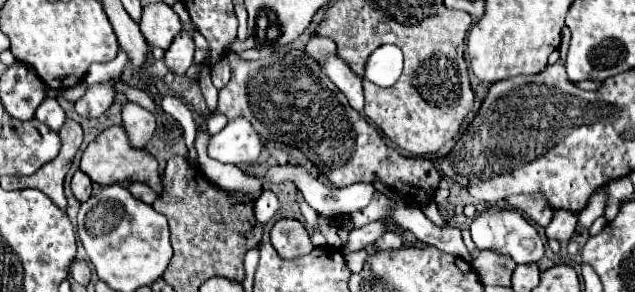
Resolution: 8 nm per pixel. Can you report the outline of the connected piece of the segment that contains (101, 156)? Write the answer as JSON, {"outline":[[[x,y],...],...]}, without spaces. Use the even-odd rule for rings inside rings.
{"outline":[[[113,125],[105,129],[101,135],[97,135],[95,141],[89,143],[89,147],[83,151],[81,157],[81,167],[79,167],[93,183],[99,185],[113,185],[113,183],[123,183],[123,181],[141,181],[147,183],[159,193],[161,197],[161,177],[159,177],[159,167],[153,155],[147,151],[137,151],[129,145],[129,139],[125,135],[125,129],[119,125]]]}

